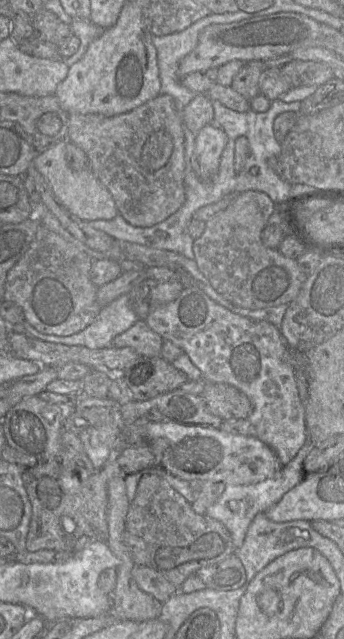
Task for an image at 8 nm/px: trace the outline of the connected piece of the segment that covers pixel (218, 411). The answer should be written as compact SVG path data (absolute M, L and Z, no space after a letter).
M207 383L200 394L212 414L223 420L246 419L253 405L246 394L224 383Z

